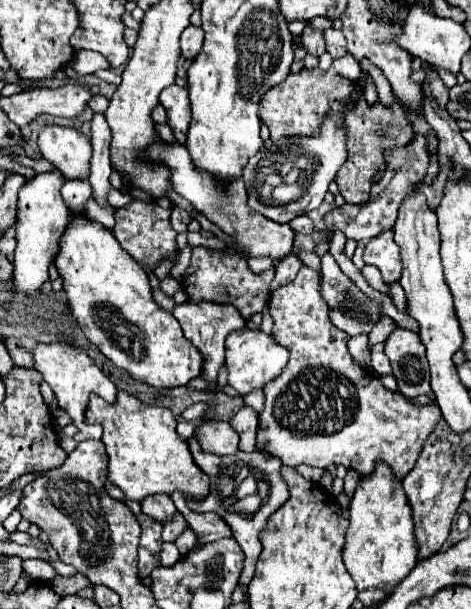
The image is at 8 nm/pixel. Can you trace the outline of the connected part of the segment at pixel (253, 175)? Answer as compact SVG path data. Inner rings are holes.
M361 74L355 80L355 92L349 96L349 100L347 102L341 102L341 100L333 102L333 106L329 108L329 114L321 122L317 136L287 136L287 138L281 138L271 148L257 152L247 162L241 178L243 178L247 194L249 194L247 204L249 204L251 210L255 210L261 216L275 220L279 224L287 224L295 216L307 214L309 210L315 210L315 208L321 206L321 202L327 194L329 182L335 178L335 174L339 172L339 168L347 160L347 148L345 148L347 134L343 130L343 114L363 98L363 94L365 94L363 88L365 88L365 80L363 80L363 74ZM271 174L281 176L283 184L287 188L293 188L293 196L287 202L277 202L275 198L271 198L271 192L265 190L267 176L271 176Z

